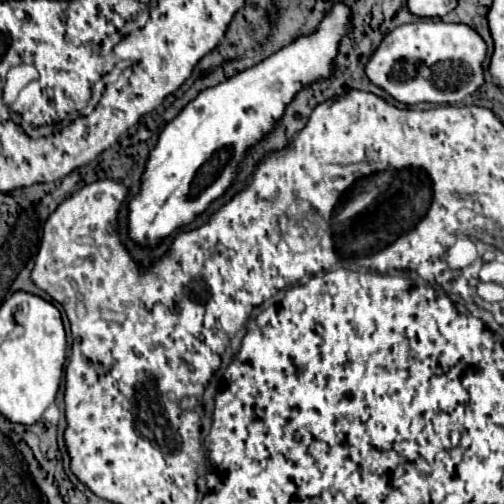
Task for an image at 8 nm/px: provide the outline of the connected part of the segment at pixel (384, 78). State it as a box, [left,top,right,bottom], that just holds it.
[367,20,487,104]

